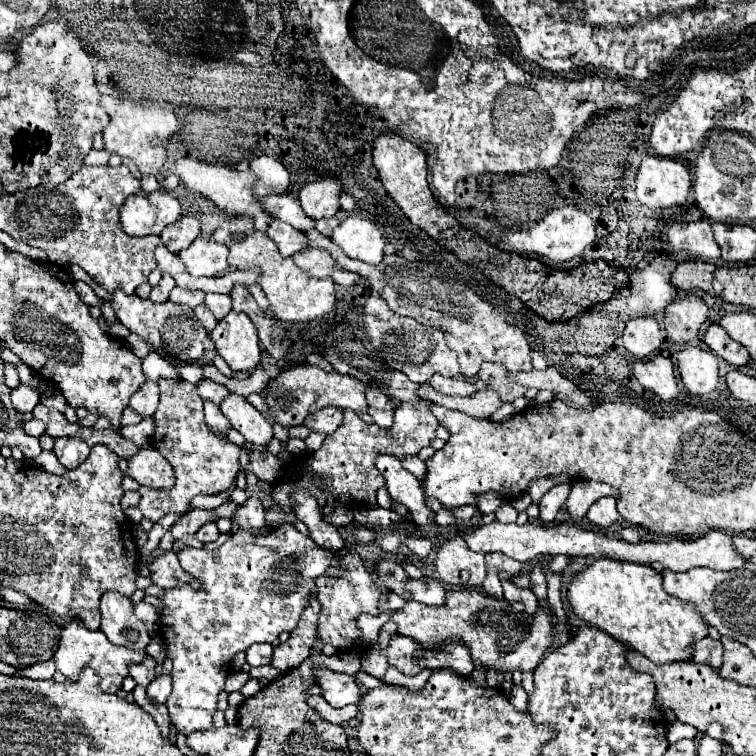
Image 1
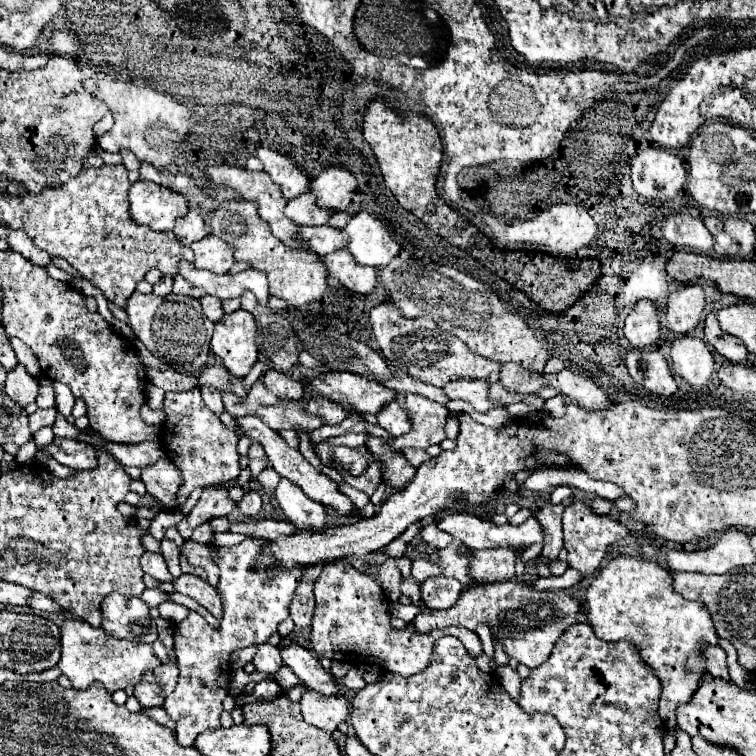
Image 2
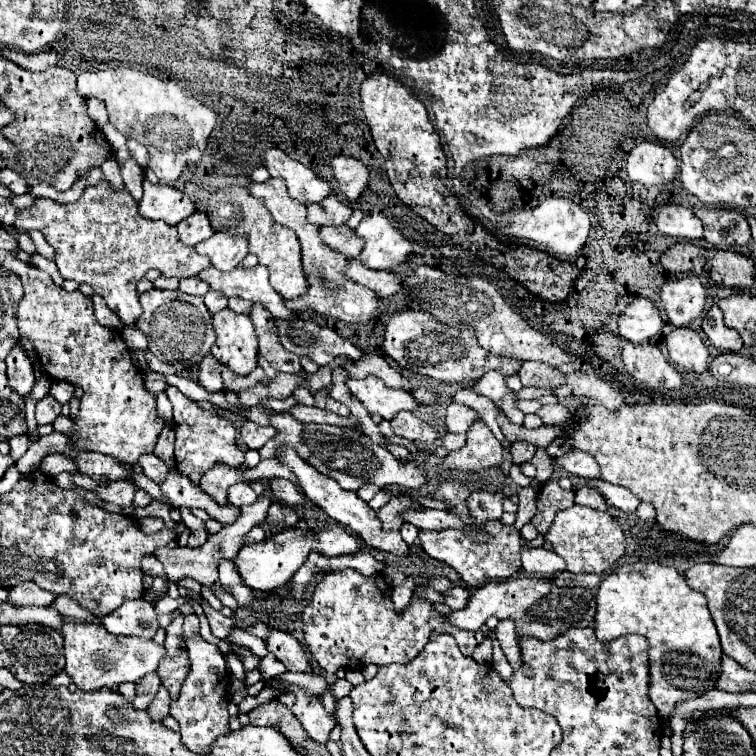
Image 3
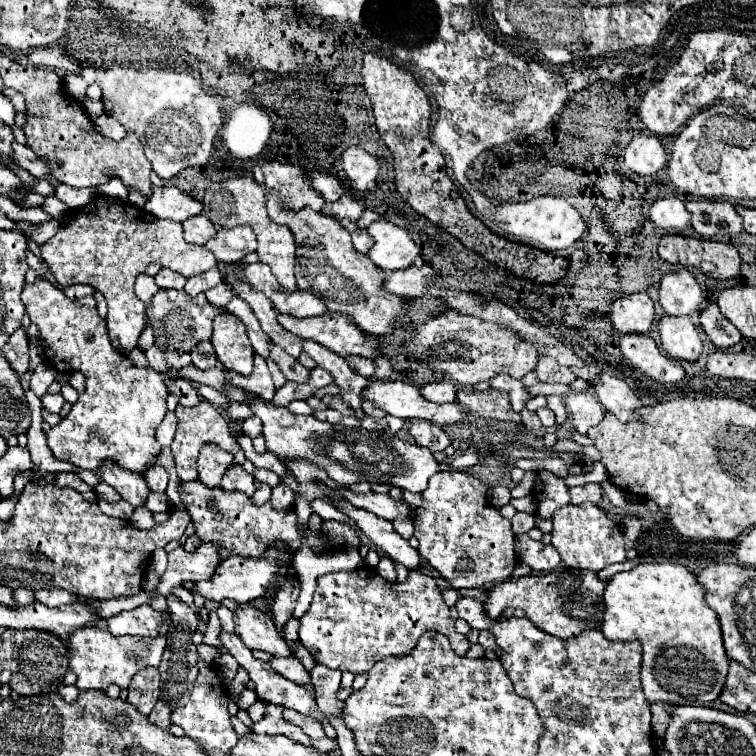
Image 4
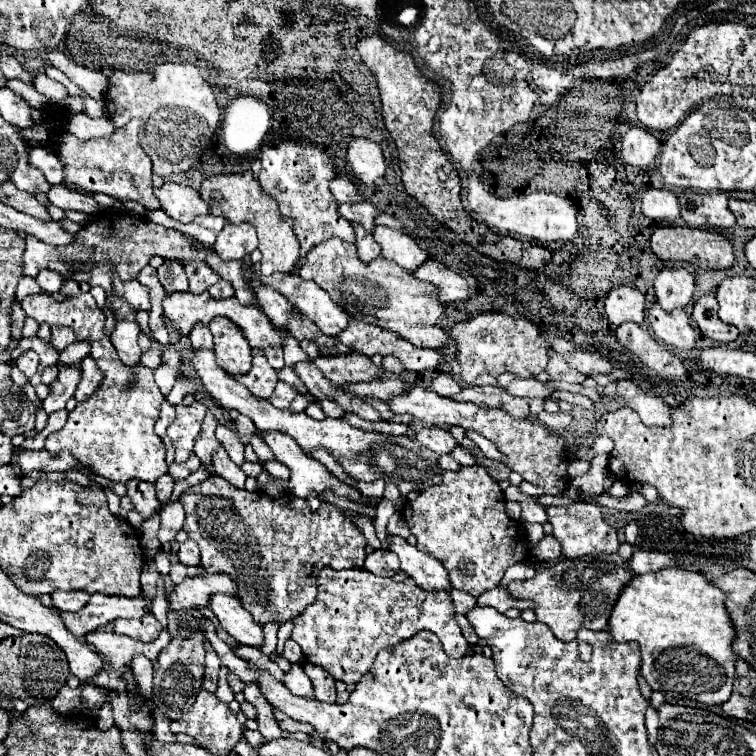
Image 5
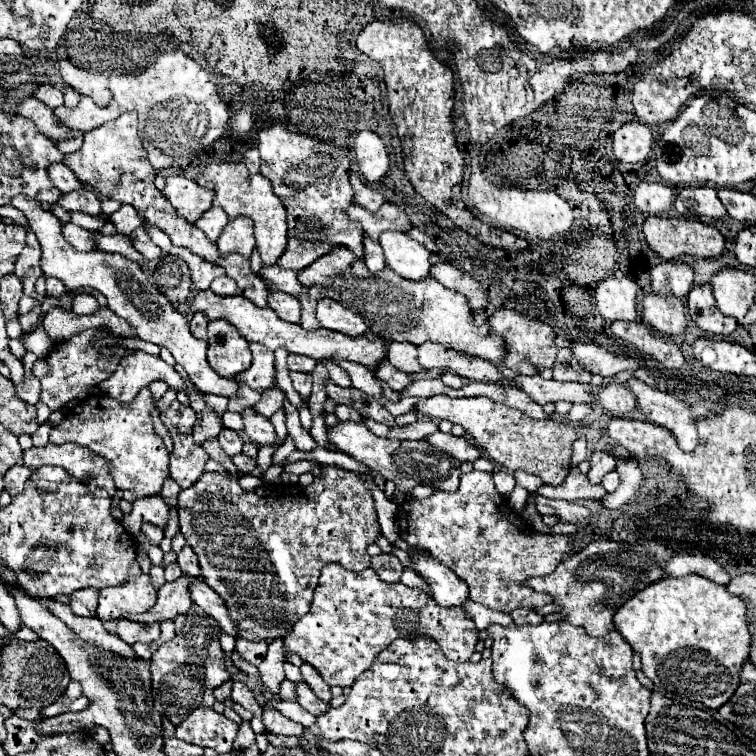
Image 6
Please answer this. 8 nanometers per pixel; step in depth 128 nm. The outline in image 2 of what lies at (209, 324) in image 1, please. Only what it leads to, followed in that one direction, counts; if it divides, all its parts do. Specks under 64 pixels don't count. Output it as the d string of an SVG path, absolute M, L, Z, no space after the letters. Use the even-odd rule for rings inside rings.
M204 296L202 300L202 308L204 308L204 314L212 320L212 322L218 322L220 316L224 316L224 310L222 310L222 300L216 298L216 296Z

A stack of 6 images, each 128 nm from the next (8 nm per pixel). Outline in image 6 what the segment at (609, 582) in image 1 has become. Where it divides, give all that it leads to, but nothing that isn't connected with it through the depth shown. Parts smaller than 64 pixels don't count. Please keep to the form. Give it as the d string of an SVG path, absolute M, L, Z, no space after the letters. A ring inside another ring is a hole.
M698 574L660 580L632 596L614 614L614 624L632 650L640 654L642 672L654 682L660 694L666 692L666 696L676 702L692 700L704 704L706 708L718 710L740 686L740 670L748 660L752 638L746 624L746 604L738 596L730 594L726 586L714 584Z

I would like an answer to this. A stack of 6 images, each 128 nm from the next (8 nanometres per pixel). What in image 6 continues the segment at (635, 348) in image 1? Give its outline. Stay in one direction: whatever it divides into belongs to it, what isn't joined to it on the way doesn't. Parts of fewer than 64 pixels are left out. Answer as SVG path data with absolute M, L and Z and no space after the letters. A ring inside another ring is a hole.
M608 276L594 286L594 304L602 318L606 320L626 320L632 322L636 314L636 294L638 286L628 278Z

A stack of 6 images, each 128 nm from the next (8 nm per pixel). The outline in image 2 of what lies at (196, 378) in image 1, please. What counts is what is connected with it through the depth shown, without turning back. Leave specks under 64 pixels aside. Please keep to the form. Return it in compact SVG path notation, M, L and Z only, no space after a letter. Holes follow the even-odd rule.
M216 364L216 366L208 366L200 372L200 384L210 384L210 386L216 386L218 390L228 390L228 392L234 392L236 396L246 396L248 390L242 382L242 378L236 378L228 372L226 366L222 364Z

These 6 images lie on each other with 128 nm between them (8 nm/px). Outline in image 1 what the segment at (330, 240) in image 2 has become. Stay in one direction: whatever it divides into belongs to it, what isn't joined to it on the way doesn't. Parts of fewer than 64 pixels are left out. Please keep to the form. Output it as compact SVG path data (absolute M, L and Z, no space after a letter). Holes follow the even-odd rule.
M274 220L274 222L270 224L268 236L276 242L276 246L278 246L280 254L282 254L284 258L294 256L296 252L302 252L302 250L306 250L306 246L308 246L308 242L304 240L304 232L292 228L290 224L286 224L286 222L282 222L282 220Z

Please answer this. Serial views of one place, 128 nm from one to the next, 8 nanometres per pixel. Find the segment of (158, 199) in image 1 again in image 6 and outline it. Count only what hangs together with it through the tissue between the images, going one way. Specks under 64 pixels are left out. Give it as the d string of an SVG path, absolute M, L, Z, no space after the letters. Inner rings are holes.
M170 176L166 178L164 196L172 202L180 216L194 224L212 206L214 192L184 176Z

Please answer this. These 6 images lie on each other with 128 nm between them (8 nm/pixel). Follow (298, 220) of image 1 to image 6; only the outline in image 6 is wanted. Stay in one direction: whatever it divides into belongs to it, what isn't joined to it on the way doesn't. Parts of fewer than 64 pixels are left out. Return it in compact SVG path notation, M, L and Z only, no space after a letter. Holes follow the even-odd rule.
M384 204L376 212L368 212L360 206L352 206L348 210L348 216L350 216L350 220L358 220L364 226L364 230L368 232L368 236L372 236L372 238L378 238L384 230L406 232L412 228L410 218L396 204Z

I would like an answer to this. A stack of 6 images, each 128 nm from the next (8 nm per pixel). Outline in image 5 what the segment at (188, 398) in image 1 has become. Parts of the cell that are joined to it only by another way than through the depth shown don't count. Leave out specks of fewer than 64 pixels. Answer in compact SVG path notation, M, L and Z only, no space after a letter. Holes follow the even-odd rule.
M194 400L190 406L178 404L176 406L176 418L174 422L168 426L166 434L170 436L170 440L176 446L176 462L186 462L188 456L192 454L194 448L194 440L200 432L200 422L206 416L206 404ZM218 426L216 428L216 440L224 446L224 450L228 452L228 456L232 458L234 464L240 466L244 462L244 444L230 426Z

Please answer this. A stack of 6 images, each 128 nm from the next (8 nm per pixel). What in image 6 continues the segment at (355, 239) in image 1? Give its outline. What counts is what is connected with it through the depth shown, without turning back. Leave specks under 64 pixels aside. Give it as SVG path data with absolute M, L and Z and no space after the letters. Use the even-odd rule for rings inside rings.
M394 230L382 232L380 244L384 248L388 266L396 274L408 280L420 280L430 274L430 252L408 234Z

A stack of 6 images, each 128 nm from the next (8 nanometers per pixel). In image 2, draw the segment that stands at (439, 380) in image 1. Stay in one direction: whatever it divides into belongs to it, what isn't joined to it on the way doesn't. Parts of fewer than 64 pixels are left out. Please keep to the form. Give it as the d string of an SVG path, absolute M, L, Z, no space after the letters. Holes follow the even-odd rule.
M452 380L444 386L444 392L448 394L448 398L460 398L460 400L468 400L478 412L486 412L490 408L502 406L498 402L494 402L488 396L488 388L490 384L486 380Z

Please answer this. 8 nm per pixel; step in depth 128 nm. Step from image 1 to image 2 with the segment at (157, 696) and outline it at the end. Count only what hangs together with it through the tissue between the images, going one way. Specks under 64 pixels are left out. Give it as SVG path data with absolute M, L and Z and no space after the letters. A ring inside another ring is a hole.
M170 656L170 660L166 664L160 664L156 670L154 670L154 676L158 678L160 686L164 688L164 694L172 694L172 690L176 688L176 682L178 682L178 666L176 666L176 658Z

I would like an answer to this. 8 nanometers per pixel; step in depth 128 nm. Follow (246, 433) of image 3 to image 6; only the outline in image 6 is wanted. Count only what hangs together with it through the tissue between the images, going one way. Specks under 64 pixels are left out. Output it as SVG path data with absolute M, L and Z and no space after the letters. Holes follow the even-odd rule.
M226 410L224 416L222 416L222 424L224 424L224 428L236 430L236 432L242 430L242 418L240 418L238 412L230 412L230 410Z

